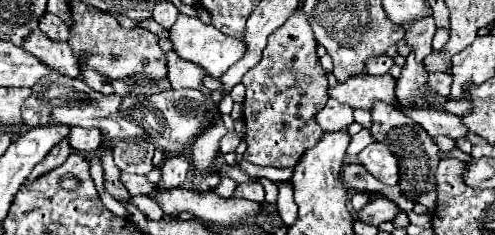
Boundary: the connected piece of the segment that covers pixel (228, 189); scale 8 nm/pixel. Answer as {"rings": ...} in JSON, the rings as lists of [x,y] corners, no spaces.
{"rings":[[[222,178],[220,184],[217,186],[215,193],[224,198],[233,196],[237,183],[230,178]]]}

